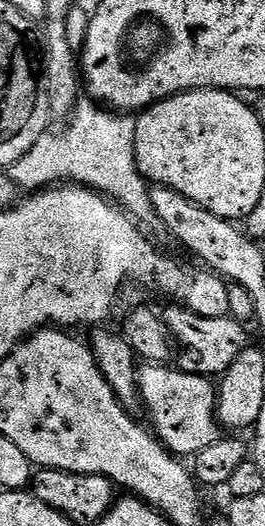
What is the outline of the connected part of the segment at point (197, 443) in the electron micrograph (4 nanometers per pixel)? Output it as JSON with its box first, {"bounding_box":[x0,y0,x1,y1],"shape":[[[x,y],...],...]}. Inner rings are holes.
{"bounding_box":[138,362,220,458],"shape":[[[159,362],[142,365],[138,375],[141,400],[143,404],[147,403],[151,420],[155,423],[154,431],[167,451],[179,458],[191,458],[196,452],[205,450],[205,446],[213,446],[213,442],[220,439],[217,388],[205,375],[183,372],[175,366],[167,367],[171,366]]]}

